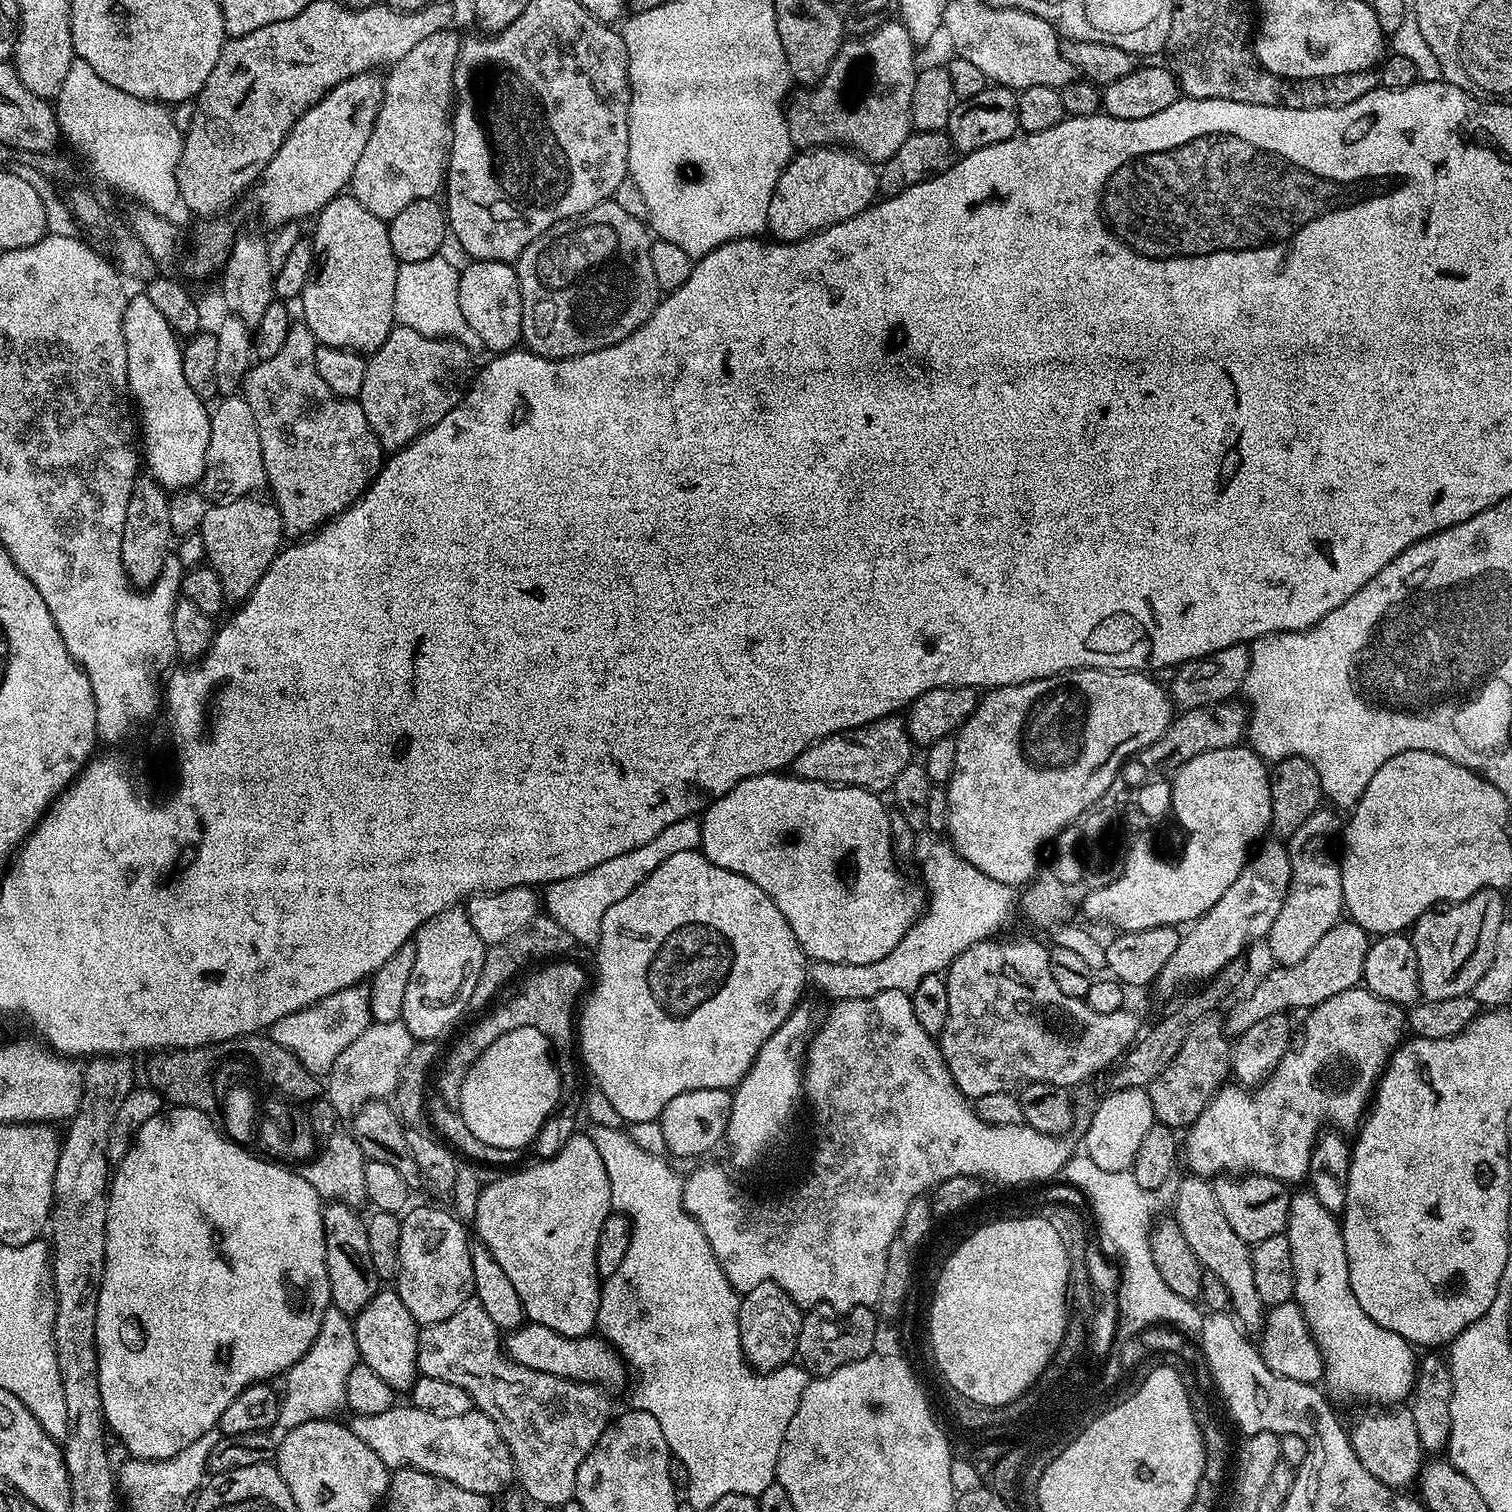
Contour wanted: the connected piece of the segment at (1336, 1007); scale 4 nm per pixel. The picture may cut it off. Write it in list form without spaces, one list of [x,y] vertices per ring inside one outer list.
[[[1357,986],[1350,990],[1342,990],[1342,994],[1334,994],[1334,998],[1326,998],[1317,1008],[1311,1009],[1304,1020],[1304,1029],[1299,1029],[1298,1035],[1291,1041],[1288,1053],[1281,1058],[1276,1067],[1276,1071],[1264,1081],[1263,1084],[1249,1090],[1235,1082],[1225,1083],[1224,1087],[1212,1097],[1212,1101],[1198,1114],[1198,1118],[1193,1122],[1192,1127],[1187,1129],[1185,1138],[1182,1140],[1182,1160],[1188,1163],[1187,1171],[1193,1176],[1205,1178],[1215,1178],[1221,1174],[1255,1174],[1257,1176],[1269,1176],[1275,1180],[1293,1182],[1292,1180],[1303,1181],[1308,1175],[1308,1163],[1310,1154],[1317,1136],[1320,1135],[1325,1126],[1331,1126],[1336,1130],[1355,1129],[1361,1123],[1366,1109],[1376,1091],[1376,1086],[1380,1082],[1380,1077],[1384,1074],[1384,1069],[1388,1067],[1388,1058],[1393,1051],[1400,1047],[1402,1035],[1400,1036],[1400,1024],[1402,1028],[1402,1012],[1397,1005],[1389,1000],[1378,998],[1367,988]]]

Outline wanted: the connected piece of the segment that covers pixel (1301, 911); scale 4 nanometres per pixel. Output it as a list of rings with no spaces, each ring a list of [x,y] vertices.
[[[1321,806],[1302,822],[1287,837],[1286,847],[1290,858],[1292,881],[1286,894],[1286,902],[1282,910],[1278,910],[1278,918],[1274,918],[1274,926],[1270,926],[1266,937],[1266,945],[1272,951],[1272,956],[1277,965],[1287,966],[1302,962],[1318,946],[1318,938],[1326,934],[1335,924],[1341,923],[1342,913],[1345,911],[1344,895],[1342,894],[1342,870],[1340,869],[1340,856],[1338,855],[1338,837],[1342,832],[1342,820],[1339,820],[1337,809],[1332,806]]]

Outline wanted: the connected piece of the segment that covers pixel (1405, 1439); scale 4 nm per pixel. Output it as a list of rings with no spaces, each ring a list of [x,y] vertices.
[[[1392,1406],[1387,1410],[1365,1412],[1368,1413],[1361,1420],[1354,1421],[1352,1426],[1350,1424],[1352,1449],[1358,1462],[1362,1462],[1362,1466],[1366,1466],[1366,1470],[1386,1486],[1404,1490],[1409,1487],[1407,1484],[1415,1485],[1426,1453],[1418,1442],[1411,1407]]]

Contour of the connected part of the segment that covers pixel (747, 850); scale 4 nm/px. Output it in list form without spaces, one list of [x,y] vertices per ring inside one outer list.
[[[795,774],[746,778],[704,809],[699,851],[714,866],[734,870],[734,874],[750,878],[754,886],[762,886],[770,894],[770,902],[782,910],[782,918],[790,922],[790,930],[794,930],[794,938],[798,938],[798,946],[802,946],[809,961],[878,962],[902,942],[926,908],[925,889],[907,880],[896,865],[898,857],[892,851],[888,821],[890,812],[880,800],[883,799],[867,788],[804,780]]]

